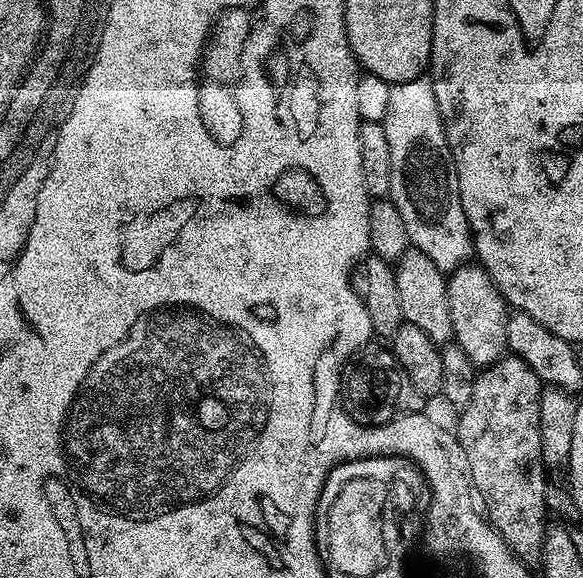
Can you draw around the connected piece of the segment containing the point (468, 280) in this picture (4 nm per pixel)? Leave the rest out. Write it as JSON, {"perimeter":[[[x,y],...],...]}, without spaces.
{"perimeter":[[[461,263],[447,274],[452,337],[455,344],[466,351],[473,365],[487,367],[505,356],[508,349],[506,323],[510,309],[484,266],[479,263],[470,264]]]}

